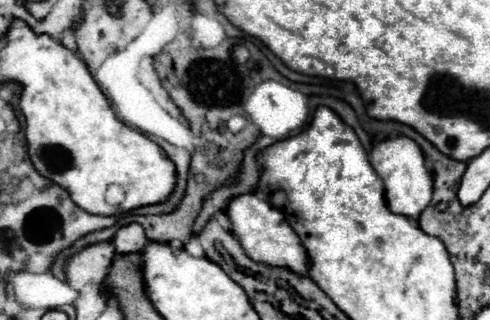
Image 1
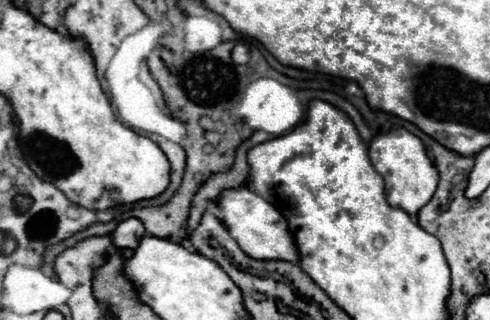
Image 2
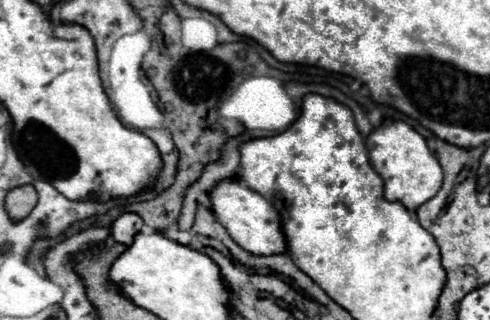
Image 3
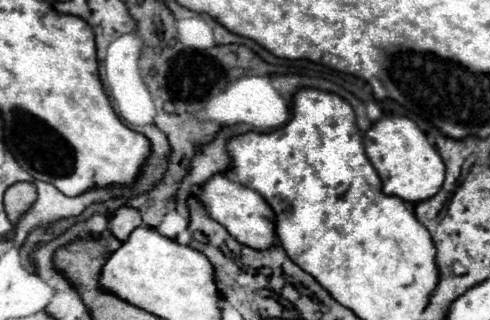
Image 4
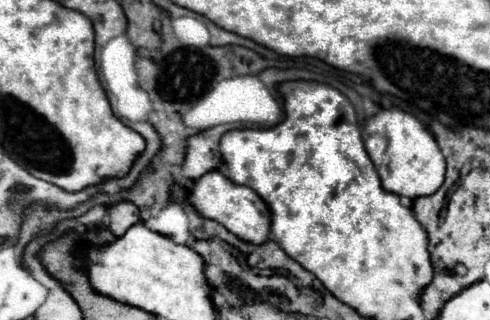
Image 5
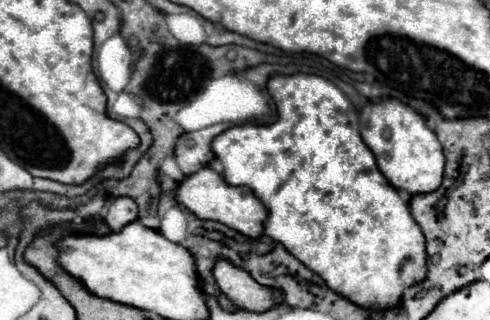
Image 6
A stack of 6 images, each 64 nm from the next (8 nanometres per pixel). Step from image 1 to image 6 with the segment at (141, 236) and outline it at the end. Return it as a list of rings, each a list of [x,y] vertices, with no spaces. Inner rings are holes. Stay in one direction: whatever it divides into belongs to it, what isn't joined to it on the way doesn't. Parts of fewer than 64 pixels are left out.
[[[116,196],[108,198],[106,204],[106,224],[112,232],[120,232],[128,222],[134,222],[138,218],[138,206],[128,196]]]

